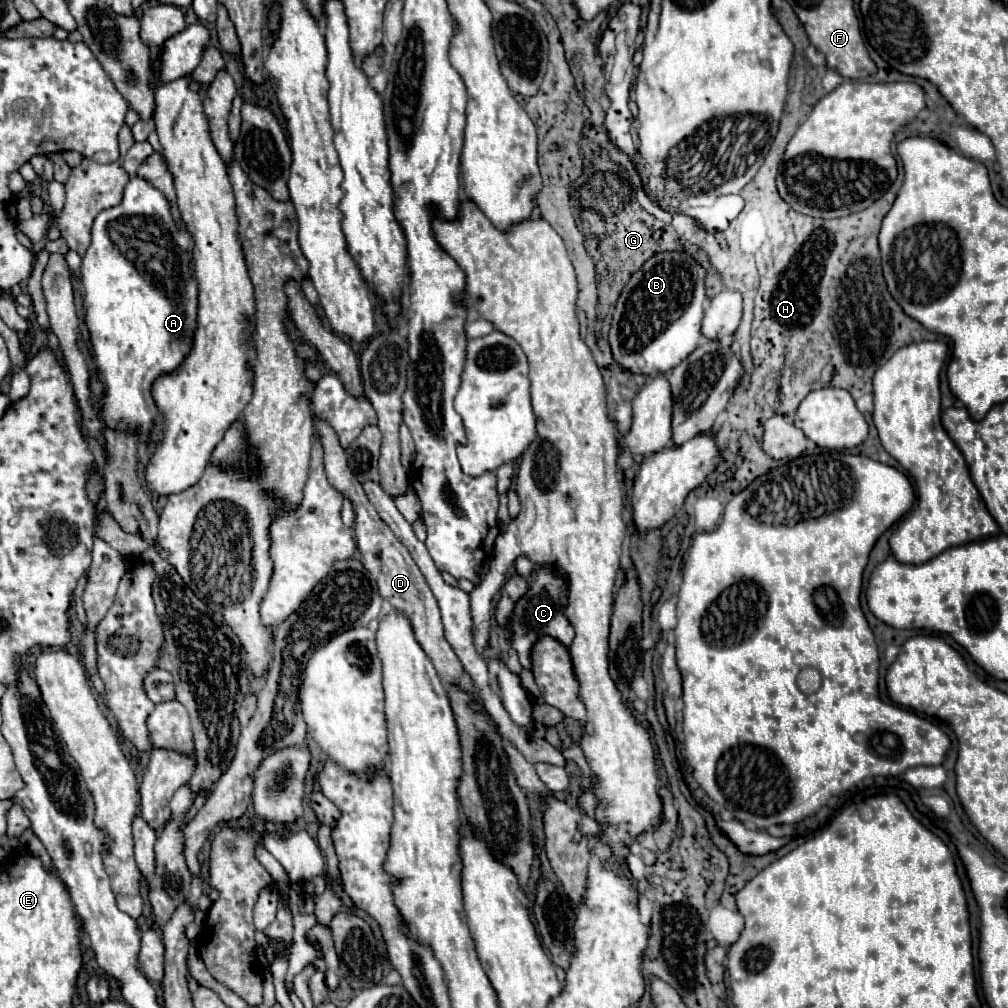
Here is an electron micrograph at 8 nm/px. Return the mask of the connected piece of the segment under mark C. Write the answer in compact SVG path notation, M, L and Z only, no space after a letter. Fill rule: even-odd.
M544 563L544 565L536 565L536 569L530 573L528 585L530 587L528 587L526 595L522 595L514 603L512 615L508 617L508 629L512 633L510 647L518 653L518 661L522 665L522 669L526 669L526 671L532 669L532 663L530 663L532 645L536 645L536 641L542 635L554 637L566 649L570 649L570 645L574 641L574 627L564 613L568 607L568 579L564 575L560 575L552 565Z

